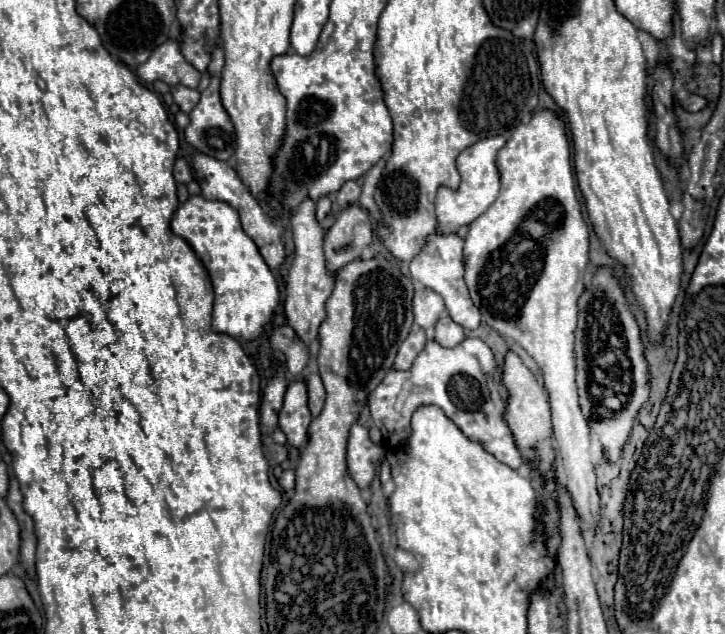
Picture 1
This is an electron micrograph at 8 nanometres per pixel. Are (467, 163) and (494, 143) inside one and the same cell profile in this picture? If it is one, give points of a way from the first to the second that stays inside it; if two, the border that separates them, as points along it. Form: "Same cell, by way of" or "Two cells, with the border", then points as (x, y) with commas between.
Same cell, by way of (469, 163)

